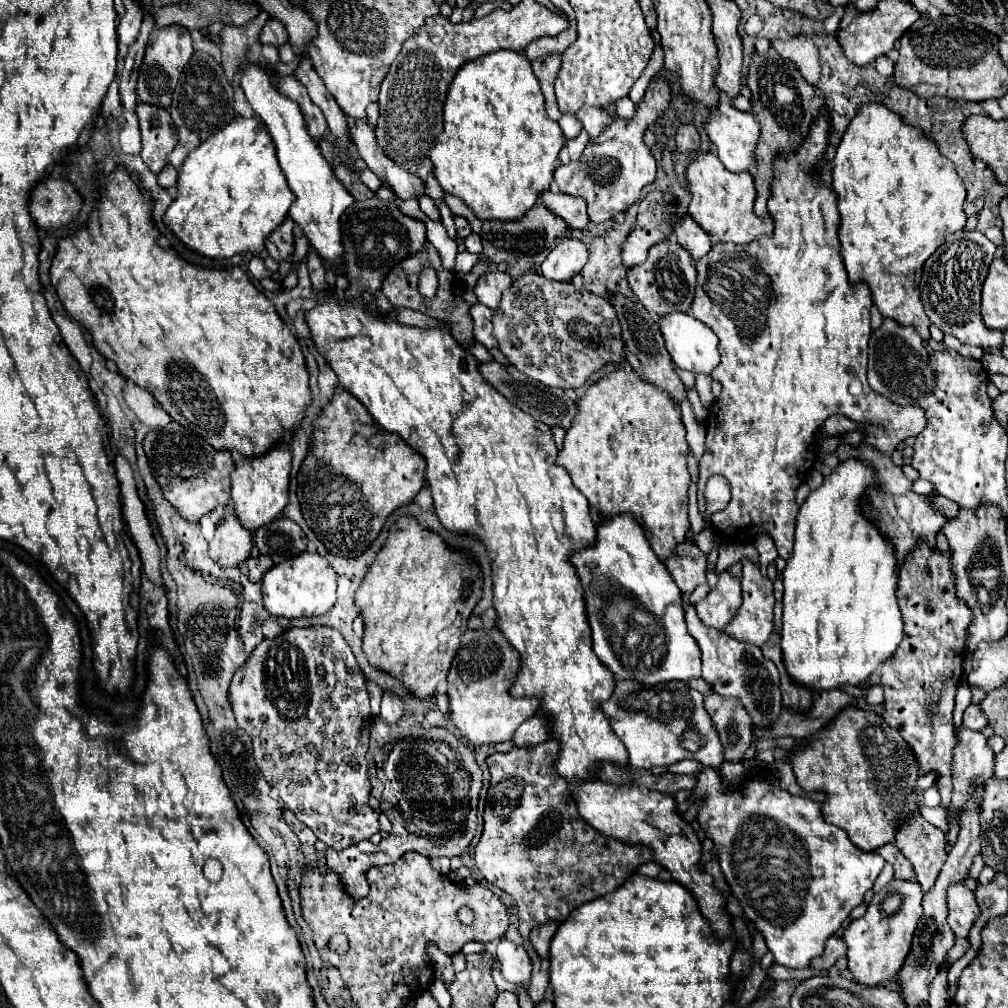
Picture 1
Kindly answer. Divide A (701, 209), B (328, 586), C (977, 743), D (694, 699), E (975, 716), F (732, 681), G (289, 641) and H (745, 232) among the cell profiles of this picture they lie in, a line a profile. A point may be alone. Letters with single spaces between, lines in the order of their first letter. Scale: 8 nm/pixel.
A H
B
C
D
E
F
G

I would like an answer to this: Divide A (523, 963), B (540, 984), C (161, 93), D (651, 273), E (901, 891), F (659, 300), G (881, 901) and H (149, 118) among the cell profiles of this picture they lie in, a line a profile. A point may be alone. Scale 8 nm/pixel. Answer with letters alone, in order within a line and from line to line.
A
B
C
D F
E G
H

